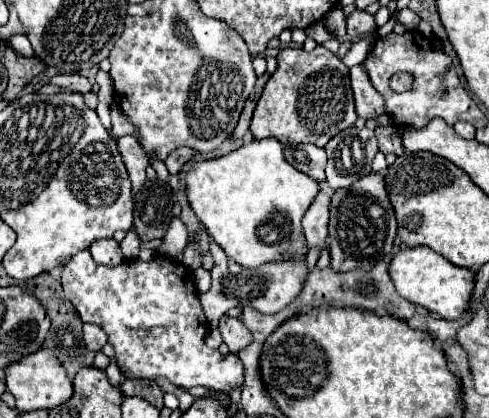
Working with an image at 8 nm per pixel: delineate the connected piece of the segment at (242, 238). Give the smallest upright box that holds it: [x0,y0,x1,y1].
[184,137,318,267]

